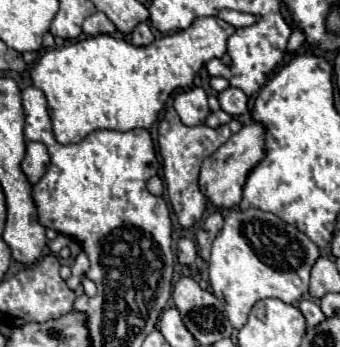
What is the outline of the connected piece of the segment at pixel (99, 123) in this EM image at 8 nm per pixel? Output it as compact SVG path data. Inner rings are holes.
M197 18L187 30L165 34L151 42L149 46L133 46L125 40L117 40L108 34L79 40L65 48L47 50L35 66L31 68L31 82L39 88L49 104L49 114L53 122L53 132L59 144L81 142L87 134L95 130L119 130L129 132L133 128L151 128L159 118L167 98L173 90L193 84L197 70L211 58L221 58L225 54L225 44L235 28L221 18Z

